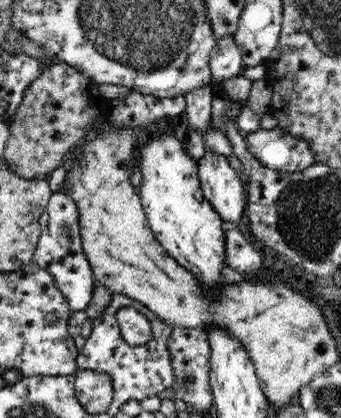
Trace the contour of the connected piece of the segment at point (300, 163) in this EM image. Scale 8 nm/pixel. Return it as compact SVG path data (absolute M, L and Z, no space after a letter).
M278 126L245 134L251 154L267 169L297 174L315 164L314 153L303 140L286 134Z

